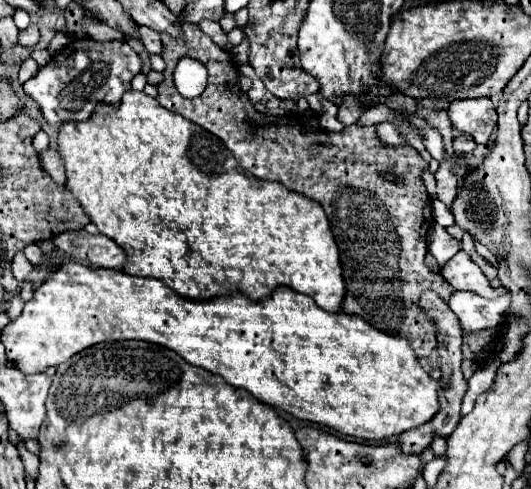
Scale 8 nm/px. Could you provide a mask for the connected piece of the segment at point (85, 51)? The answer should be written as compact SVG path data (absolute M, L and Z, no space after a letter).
M77 39L63 51L55 53L37 75L23 83L23 91L37 101L47 123L85 121L91 117L99 101L119 105L121 95L131 89L131 79L141 71L139 55L119 41L99 43L93 39Z

